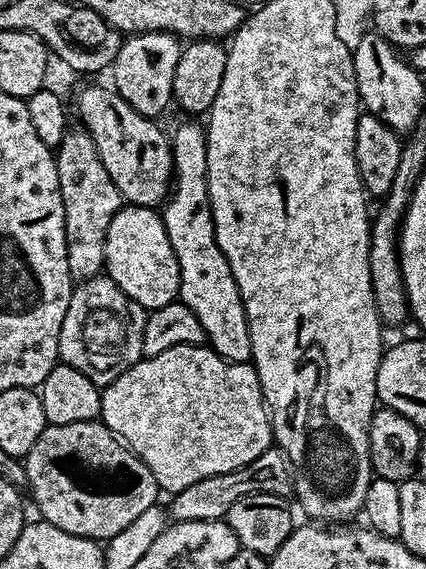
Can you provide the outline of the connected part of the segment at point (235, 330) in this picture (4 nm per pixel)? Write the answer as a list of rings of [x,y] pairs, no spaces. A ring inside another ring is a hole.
[[[188,121],[171,136],[172,166],[174,168],[174,190],[170,198],[163,204],[162,214],[166,233],[170,237],[170,245],[174,245],[174,253],[178,257],[180,266],[180,297],[179,302],[185,303],[202,321],[202,329],[207,342],[213,351],[217,351],[222,358],[230,363],[246,363],[252,358],[250,333],[248,332],[248,318],[244,312],[244,302],[240,296],[238,285],[234,281],[234,273],[222,253],[216,240],[216,226],[212,220],[212,206],[208,200],[208,166],[206,165],[206,131],[199,122]]]

